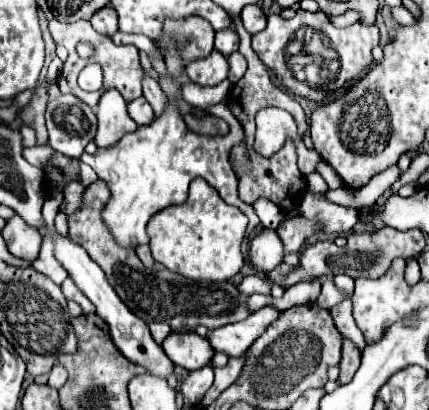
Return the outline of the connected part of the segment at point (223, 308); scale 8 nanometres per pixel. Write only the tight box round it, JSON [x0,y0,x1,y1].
[68,180,250,332]

